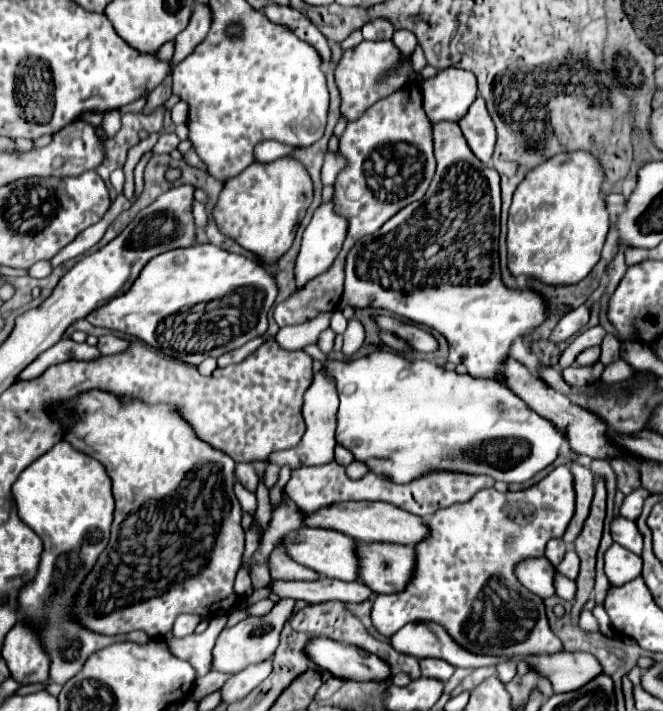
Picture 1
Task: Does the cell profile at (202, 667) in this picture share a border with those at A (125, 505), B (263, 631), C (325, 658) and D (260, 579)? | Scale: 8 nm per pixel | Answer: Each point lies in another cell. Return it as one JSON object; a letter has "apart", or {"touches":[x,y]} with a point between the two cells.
{"A":{"touches":[218,616]},"B":{"touches":[213,648]},"C":"apart","D":"apart"}

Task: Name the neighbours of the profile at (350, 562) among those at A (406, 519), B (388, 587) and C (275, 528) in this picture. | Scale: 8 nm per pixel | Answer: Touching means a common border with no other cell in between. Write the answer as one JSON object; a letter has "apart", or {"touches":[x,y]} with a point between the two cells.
{"A":{"touches":[333,529]},"B":{"touches":[358,561]},"C":{"touches":[291,531]}}

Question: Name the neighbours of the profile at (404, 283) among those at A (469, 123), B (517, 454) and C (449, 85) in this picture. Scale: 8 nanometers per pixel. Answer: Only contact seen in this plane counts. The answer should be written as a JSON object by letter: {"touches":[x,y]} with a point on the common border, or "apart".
{"A":{"touches":[470,147]},"B":{"touches":[486,378]},"C":{"touches":[446,121]}}

